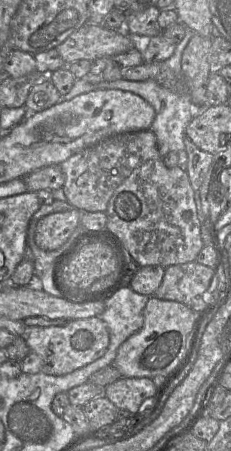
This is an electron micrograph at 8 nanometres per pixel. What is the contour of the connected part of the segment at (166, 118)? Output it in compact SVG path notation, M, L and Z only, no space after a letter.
M88 73L83 79L75 79L74 85L69 93L63 96L64 100L70 100L80 94L95 90L118 89L132 92L147 101L155 110L155 119L150 130L155 134L157 146L161 157L169 152L179 152L185 150L184 138L185 130L195 115L193 105L188 92L174 92L162 87L156 81L129 81L119 79L116 81L105 81L101 75Z

